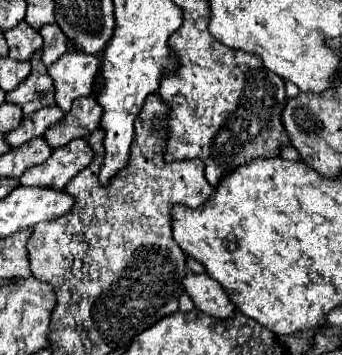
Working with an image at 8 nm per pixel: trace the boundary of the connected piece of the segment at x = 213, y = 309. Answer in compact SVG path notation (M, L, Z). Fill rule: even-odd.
M188 274L184 278L184 288L194 306L216 320L228 320L236 312L236 306L232 306L222 286L208 274Z

